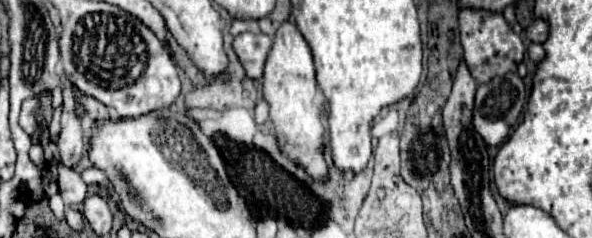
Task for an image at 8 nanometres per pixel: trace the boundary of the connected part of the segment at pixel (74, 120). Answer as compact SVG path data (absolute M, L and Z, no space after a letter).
M64 87L62 97L64 97L64 107L62 107L62 129L60 129L60 159L64 165L74 167L84 155L80 115L76 113L78 101L72 87Z

